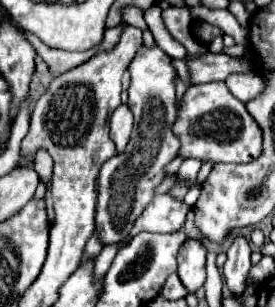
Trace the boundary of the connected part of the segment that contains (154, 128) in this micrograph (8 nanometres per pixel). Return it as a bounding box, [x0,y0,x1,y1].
[96,44,180,246]

